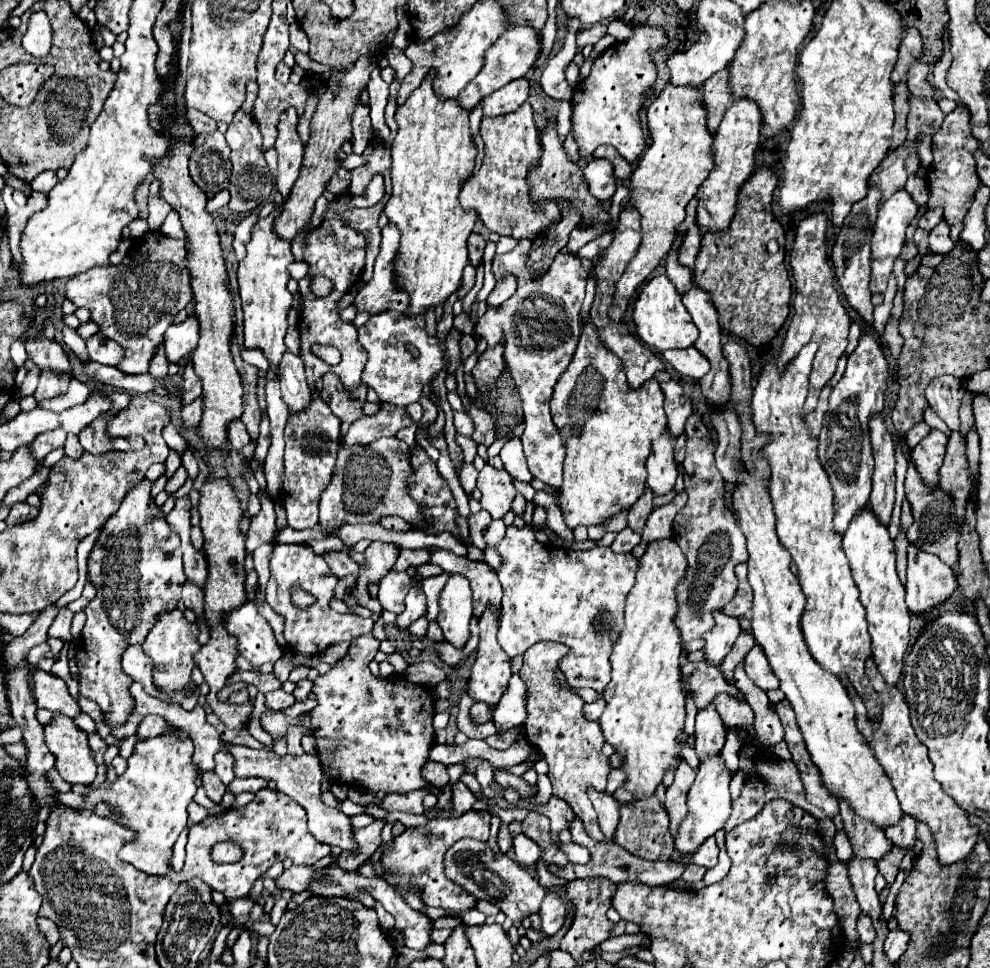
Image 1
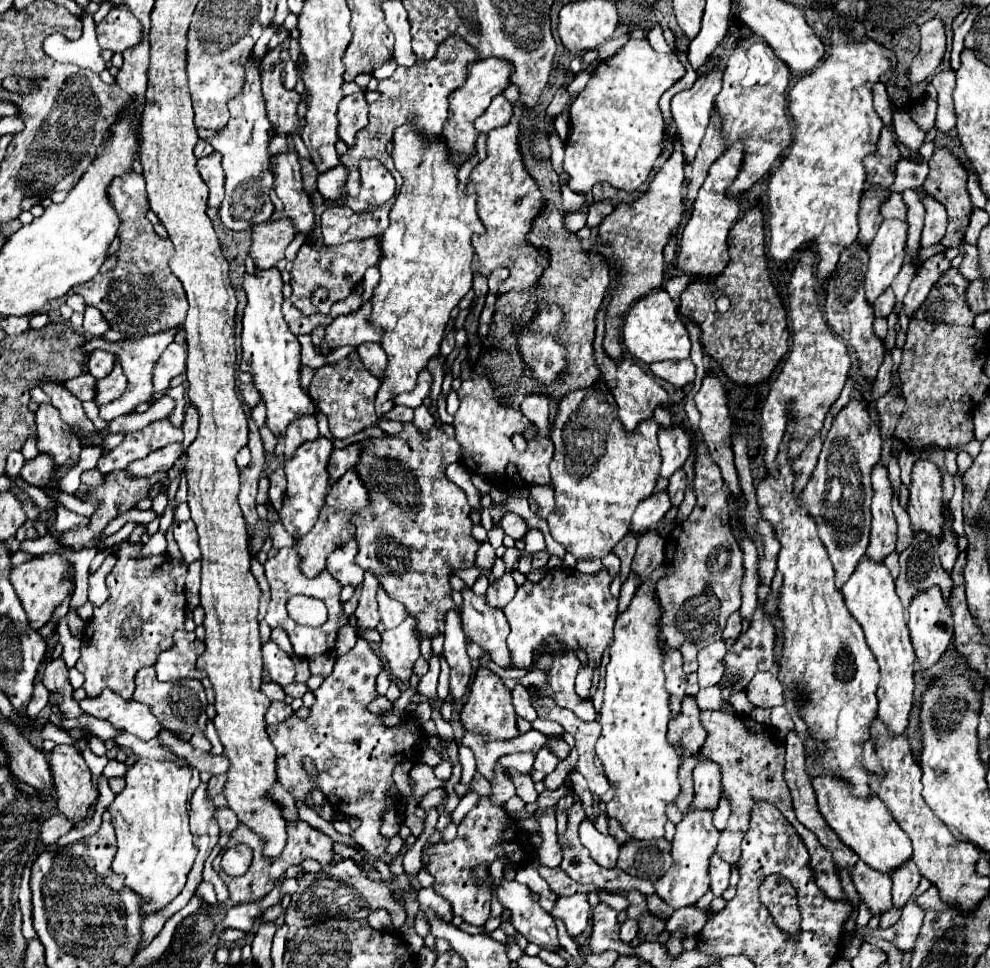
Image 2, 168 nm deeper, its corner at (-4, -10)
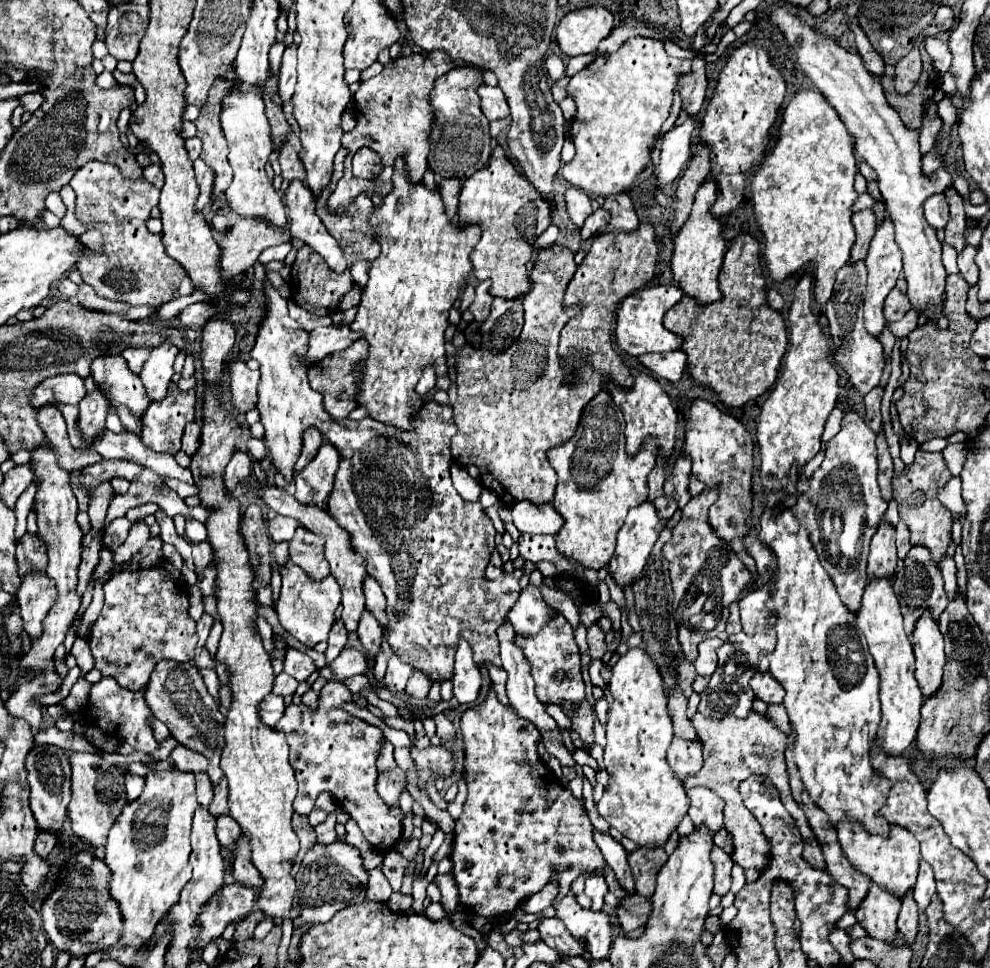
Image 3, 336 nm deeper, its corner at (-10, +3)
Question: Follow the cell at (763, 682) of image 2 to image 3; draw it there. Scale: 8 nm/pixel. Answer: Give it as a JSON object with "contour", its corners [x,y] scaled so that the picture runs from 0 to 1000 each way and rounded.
{"contour":[[[764,696],[758,702],[758,711],[762,719],[774,727],[788,727],[792,721],[790,709],[778,696]]]}

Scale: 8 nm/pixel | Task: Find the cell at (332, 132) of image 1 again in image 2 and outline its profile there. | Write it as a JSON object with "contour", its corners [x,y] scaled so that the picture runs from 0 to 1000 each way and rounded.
{"contour":[[[291,224],[259,232],[253,255],[259,276],[277,276],[283,268],[287,268],[287,259],[295,251],[297,243],[299,237],[295,235],[295,228]]]}

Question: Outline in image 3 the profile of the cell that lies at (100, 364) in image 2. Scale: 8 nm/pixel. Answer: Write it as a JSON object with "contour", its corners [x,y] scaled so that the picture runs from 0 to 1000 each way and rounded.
{"contour":[[[101,368],[101,370],[97,370],[93,374],[93,390],[95,390],[95,397],[107,409],[111,409],[111,419],[117,421],[117,428],[119,428],[125,444],[131,448],[141,448],[143,446],[143,428],[152,419],[152,413],[147,409],[147,403],[145,403],[141,390],[127,380],[127,372],[123,368]]]}

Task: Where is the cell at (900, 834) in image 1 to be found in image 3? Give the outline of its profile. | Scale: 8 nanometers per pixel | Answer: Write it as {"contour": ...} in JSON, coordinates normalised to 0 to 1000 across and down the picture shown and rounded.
{"contour":[[[921,924],[911,928],[911,940],[907,946],[907,963],[911,965],[915,977],[923,975],[925,965],[927,965],[927,936],[925,936]]]}

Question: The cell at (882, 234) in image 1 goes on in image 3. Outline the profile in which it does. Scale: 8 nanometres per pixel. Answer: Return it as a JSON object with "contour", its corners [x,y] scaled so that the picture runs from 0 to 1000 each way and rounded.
{"contour":[[[897,225],[885,238],[873,271],[875,271],[875,277],[877,277],[877,295],[875,295],[875,304],[873,304],[873,337],[875,337],[877,345],[887,349],[891,345],[893,337],[895,337],[895,329],[891,324],[893,310],[899,304],[899,300],[905,295],[905,289],[911,281],[911,260],[907,258],[905,250],[903,250],[903,231]]]}

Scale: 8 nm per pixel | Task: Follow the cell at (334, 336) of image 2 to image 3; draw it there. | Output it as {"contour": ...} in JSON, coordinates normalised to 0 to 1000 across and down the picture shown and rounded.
{"contour":[[[337,337],[319,339],[319,341],[313,343],[311,364],[307,368],[307,374],[309,374],[309,378],[319,376],[325,370],[329,370],[331,366],[352,360],[362,349],[364,349],[364,345],[356,343],[354,337],[345,337],[345,339],[337,339]]]}

